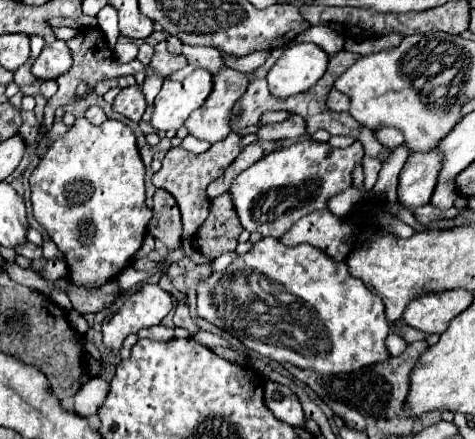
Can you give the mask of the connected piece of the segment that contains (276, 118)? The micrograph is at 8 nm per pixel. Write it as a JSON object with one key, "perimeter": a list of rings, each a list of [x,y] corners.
{"perimeter":[[[270,111],[261,116],[260,123],[262,124],[275,124],[282,122],[291,116],[290,113],[284,111]]]}

